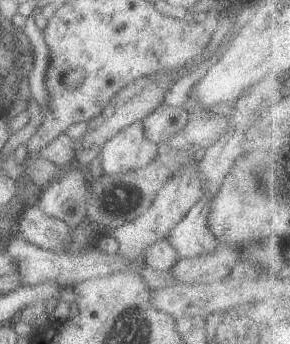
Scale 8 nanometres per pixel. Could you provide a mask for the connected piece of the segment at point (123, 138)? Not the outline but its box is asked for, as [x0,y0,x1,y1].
[98,122,160,174]

